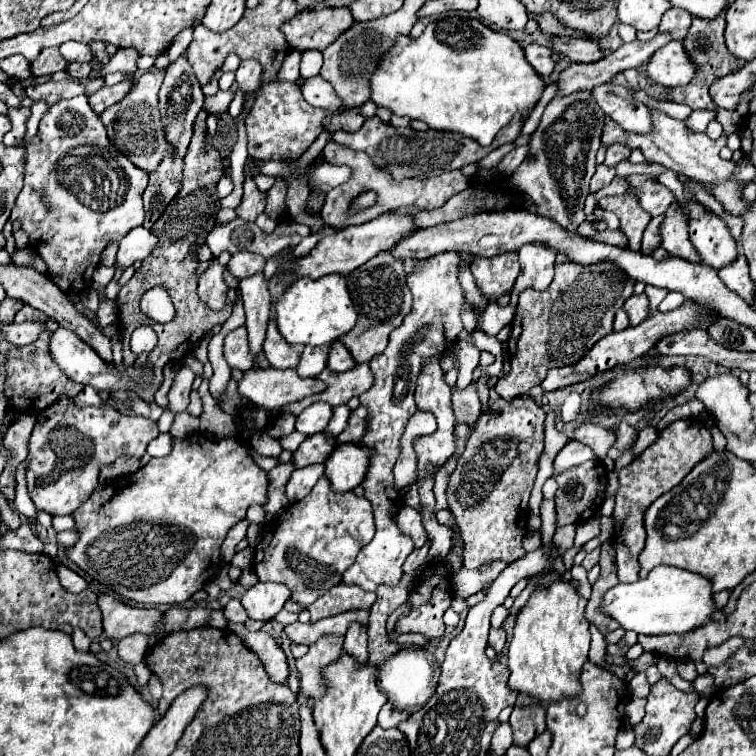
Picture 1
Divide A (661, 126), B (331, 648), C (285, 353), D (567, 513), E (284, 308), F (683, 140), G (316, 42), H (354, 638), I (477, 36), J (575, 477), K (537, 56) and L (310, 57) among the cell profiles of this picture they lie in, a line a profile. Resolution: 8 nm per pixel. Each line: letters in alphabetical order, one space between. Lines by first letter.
A F
B
C
D J
E
G
H
I
K
L

